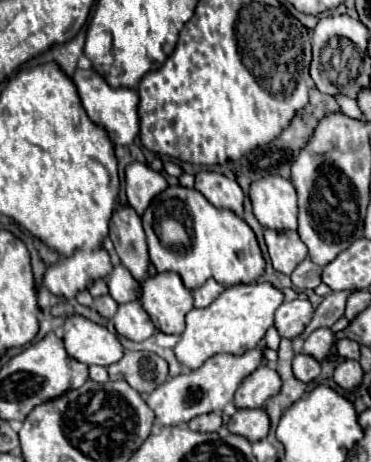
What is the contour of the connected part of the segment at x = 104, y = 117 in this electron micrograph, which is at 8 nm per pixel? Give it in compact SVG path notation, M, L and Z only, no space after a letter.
M76 70L72 80L78 88L82 106L86 108L88 116L108 132L110 140L114 144L132 144L140 132L140 116L138 116L140 98L138 98L138 92L132 88L112 88L96 70Z

